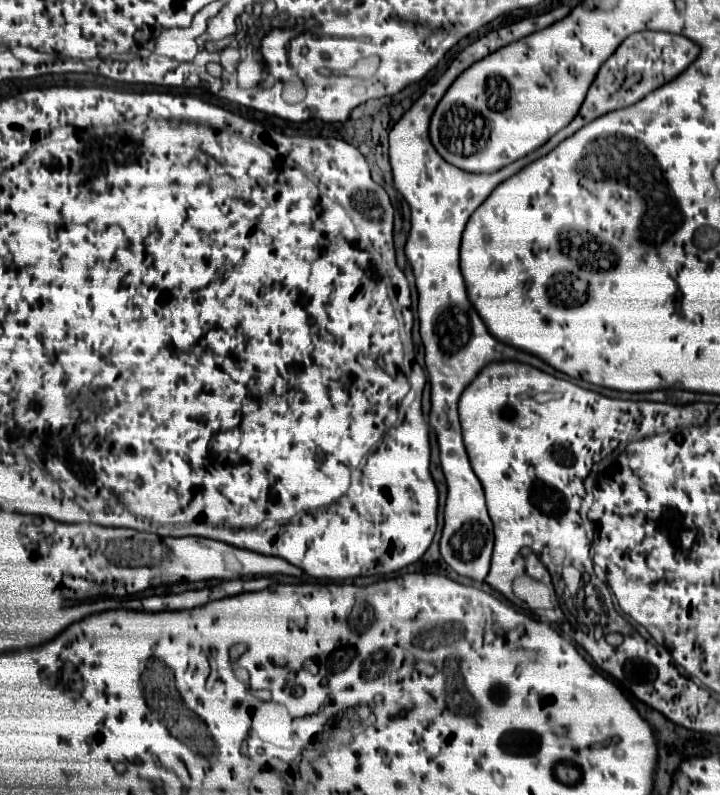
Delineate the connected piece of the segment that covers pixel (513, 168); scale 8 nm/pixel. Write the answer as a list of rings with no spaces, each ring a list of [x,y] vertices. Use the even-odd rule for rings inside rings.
[[[558,6],[556,10],[544,14],[544,16],[534,16],[534,18],[524,18],[518,20],[506,28],[494,30],[486,34],[484,38],[472,42],[466,46],[452,66],[432,84],[426,88],[426,92],[412,104],[412,108],[394,124],[390,130],[390,140],[388,140],[388,156],[390,156],[390,166],[394,174],[394,186],[400,190],[404,200],[410,204],[412,210],[412,228],[408,234],[406,242],[406,258],[412,266],[412,272],[416,276],[416,290],[418,290],[418,320],[420,320],[420,338],[424,344],[424,362],[426,362],[426,372],[428,372],[428,382],[432,386],[432,408],[430,408],[430,426],[438,434],[438,444],[440,444],[440,464],[442,472],[446,478],[448,486],[448,496],[444,504],[444,530],[440,538],[440,554],[444,562],[458,572],[460,576],[466,576],[470,580],[484,582],[488,570],[490,570],[490,556],[492,556],[492,520],[486,512],[485,494],[472,472],[472,466],[468,462],[468,454],[462,444],[462,430],[460,430],[460,420],[458,420],[458,398],[462,390],[474,380],[474,376],[492,360],[518,360],[526,362],[530,366],[536,366],[544,372],[550,372],[554,376],[566,378],[562,372],[550,368],[544,360],[504,346],[496,342],[494,336],[490,336],[488,328],[484,326],[482,318],[474,310],[474,306],[468,300],[466,286],[460,274],[460,262],[458,262],[458,250],[460,250],[460,238],[464,232],[464,226],[472,212],[490,196],[490,192],[516,174],[520,168],[530,164],[534,156],[540,156],[542,152],[538,150],[536,154],[530,154],[510,166],[504,166],[498,172],[492,174],[470,174],[464,172],[448,162],[434,150],[430,138],[428,138],[428,124],[430,116],[448,90],[448,86],[456,80],[456,76],[478,62],[480,58],[488,56],[490,52],[496,52],[498,48],[516,42],[540,28],[546,28],[560,18],[564,18],[570,12],[566,6]]]

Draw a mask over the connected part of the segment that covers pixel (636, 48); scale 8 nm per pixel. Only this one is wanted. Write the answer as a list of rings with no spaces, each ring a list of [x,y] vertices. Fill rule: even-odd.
[[[638,32],[638,34],[628,36],[618,46],[618,50],[602,64],[596,80],[592,82],[592,86],[588,90],[588,96],[586,96],[578,116],[566,126],[566,138],[606,112],[636,104],[652,90],[674,80],[698,56],[700,56],[700,46],[692,40],[688,40],[686,36],[668,34],[668,32]]]

